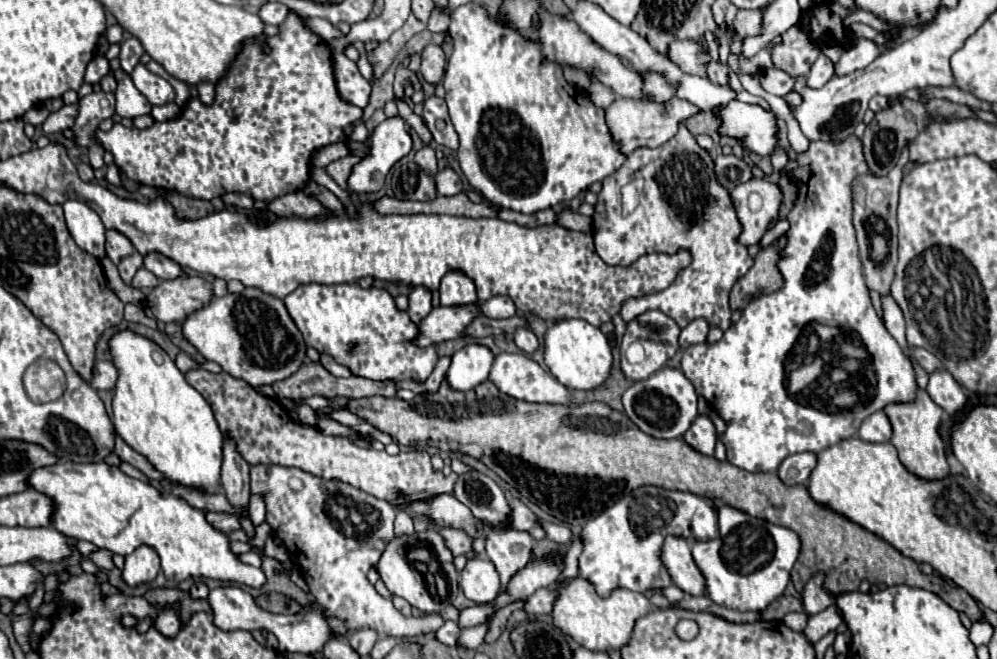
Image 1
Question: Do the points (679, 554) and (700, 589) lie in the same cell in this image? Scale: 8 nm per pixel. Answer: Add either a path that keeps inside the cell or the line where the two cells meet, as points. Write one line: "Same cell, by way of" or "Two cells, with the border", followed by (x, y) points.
Same cell, by way of (687, 572)

